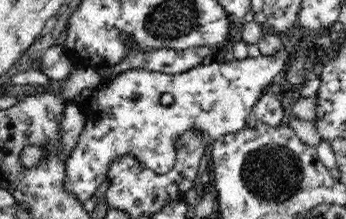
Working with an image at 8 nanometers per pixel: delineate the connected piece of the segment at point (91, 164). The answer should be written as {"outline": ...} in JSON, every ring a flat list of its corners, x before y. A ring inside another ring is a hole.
{"outline":[[275,52,273,55,259,55,247,57,243,60,234,59,224,62,211,60,208,65,201,64,194,69,181,74,165,74,151,72,145,69,131,69,129,72,119,73,110,84,101,84,96,89,96,95,79,105,86,116,86,125,82,134,70,152,65,166,63,188,75,197,75,200,85,202,95,196,97,187,107,179,109,162,119,160,121,156,129,154,137,158,147,168,157,174,167,174,175,164,175,146,183,132,198,130,202,142,207,146,219,140,223,135,233,134,245,128,247,118,262,96,262,92,289,62,289,52]]}

